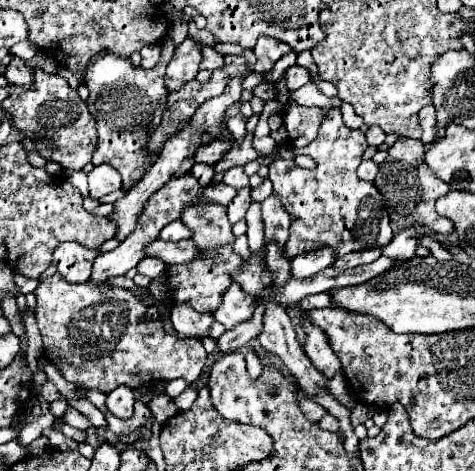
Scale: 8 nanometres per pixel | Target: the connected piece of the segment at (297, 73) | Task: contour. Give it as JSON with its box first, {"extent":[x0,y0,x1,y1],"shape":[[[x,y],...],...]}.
{"extent":[286,65,310,91],"shape":[[[292,65],[286,69],[286,85],[290,91],[294,89],[300,89],[302,85],[306,85],[310,81],[310,71],[304,69],[304,67],[298,67],[298,65]]]}

